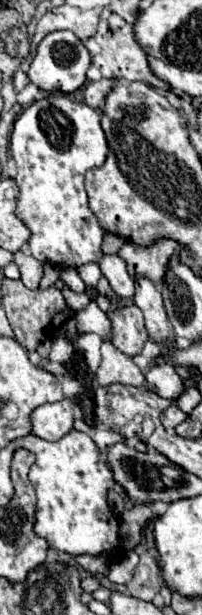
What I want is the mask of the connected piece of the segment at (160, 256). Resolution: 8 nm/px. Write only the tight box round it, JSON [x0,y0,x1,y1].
[118,240,182,284]

